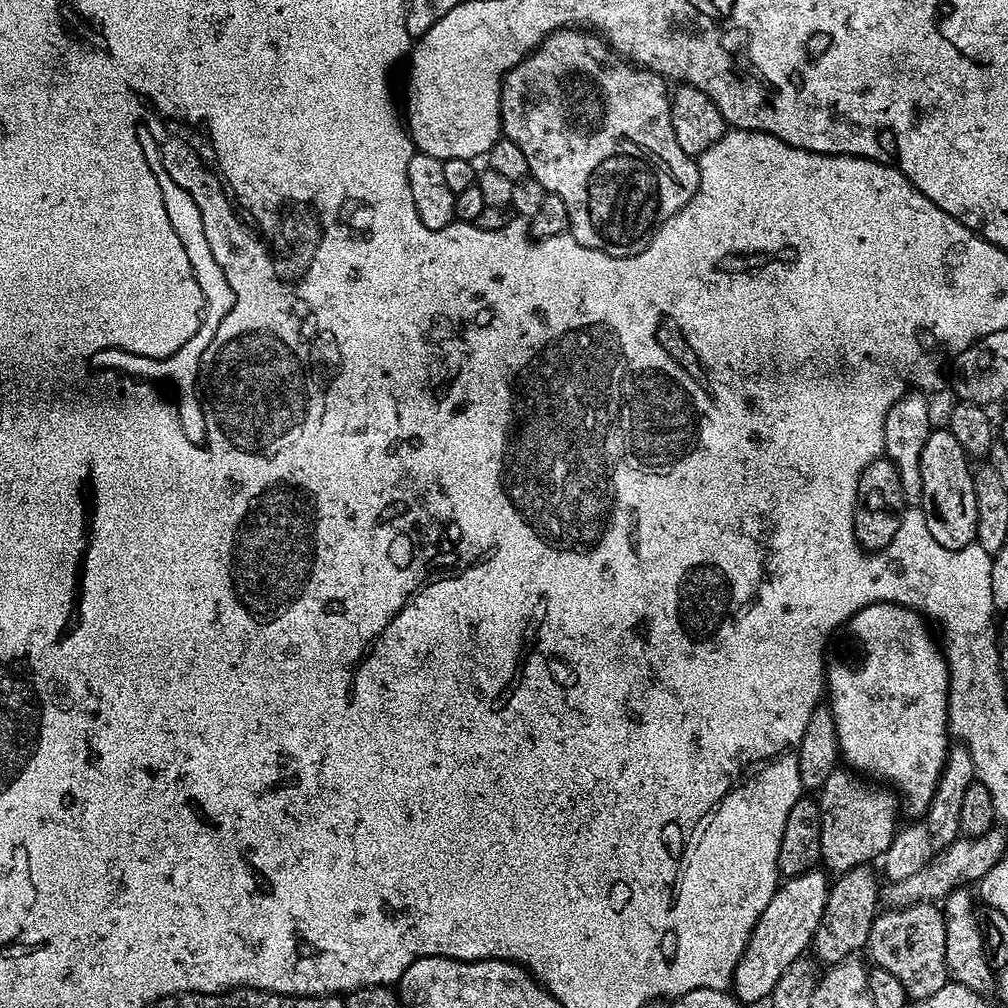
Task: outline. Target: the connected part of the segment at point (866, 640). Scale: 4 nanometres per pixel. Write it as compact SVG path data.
M865 604L865 606L857 609L852 617L844 621L838 635L835 637L835 640L837 639L836 645L834 645L834 640L830 648L830 655L826 660L826 704L834 714L834 726L838 730L838 746L840 747L843 763L857 774L875 778L880 782L887 782L898 793L903 807L905 804L910 811L920 812L920 814L927 813L930 802L934 798L934 790L938 786L938 778L944 769L944 763L948 757L948 749L950 747L950 741L948 741L948 736L950 737L950 725L948 723L950 673L948 662L941 645L939 643L936 645L932 641L932 636L928 633L927 626L929 627L925 617L911 606L902 604Z

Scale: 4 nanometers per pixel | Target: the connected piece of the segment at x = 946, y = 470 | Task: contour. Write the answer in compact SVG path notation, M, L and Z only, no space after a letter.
M937 427L928 435L926 446L922 446L922 494L918 507L930 538L955 552L973 544L978 526L978 498L974 498L973 469L968 464L968 453L947 427Z

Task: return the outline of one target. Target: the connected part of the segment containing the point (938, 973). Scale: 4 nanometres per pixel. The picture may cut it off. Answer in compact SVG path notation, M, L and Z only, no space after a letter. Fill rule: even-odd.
M925 902L881 911L870 926L866 952L872 955L871 963L875 967L890 970L890 974L898 978L909 1001L930 998L930 994L938 994L938 990L949 983L944 913L935 903Z

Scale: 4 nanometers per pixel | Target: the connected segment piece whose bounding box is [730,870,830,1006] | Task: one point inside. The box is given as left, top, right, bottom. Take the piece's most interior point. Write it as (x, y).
(784, 931)

